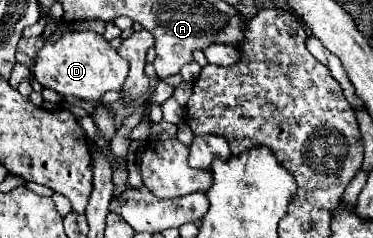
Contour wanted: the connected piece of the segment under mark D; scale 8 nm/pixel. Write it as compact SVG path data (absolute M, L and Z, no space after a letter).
M66 30L56 42L44 42L34 58L34 78L42 88L56 90L62 96L98 102L104 92L120 90L128 76L128 62L118 56L104 36L96 32Z

